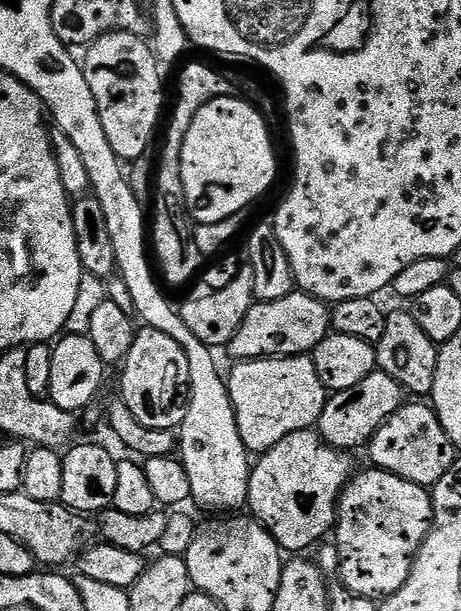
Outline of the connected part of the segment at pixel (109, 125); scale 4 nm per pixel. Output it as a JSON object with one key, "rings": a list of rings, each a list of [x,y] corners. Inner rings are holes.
{"rings":[[[115,31],[88,45],[86,52],[83,73],[96,99],[105,136],[120,161],[137,160],[149,148],[163,106],[162,69],[155,51],[144,37]]]}

